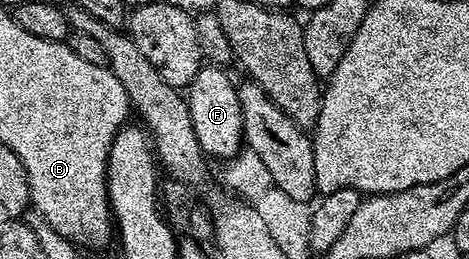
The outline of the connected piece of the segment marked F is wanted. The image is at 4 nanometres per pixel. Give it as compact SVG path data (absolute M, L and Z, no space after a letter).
M203 65L184 91L192 117L192 129L196 129L196 141L200 141L202 154L211 160L229 161L244 147L238 88L226 70L222 65Z

